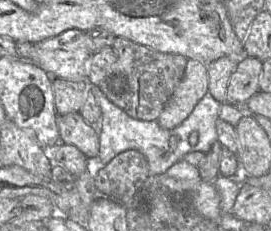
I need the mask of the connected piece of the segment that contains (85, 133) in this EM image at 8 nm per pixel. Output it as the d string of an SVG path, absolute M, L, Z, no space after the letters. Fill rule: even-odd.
M79 112L57 116L60 142L76 146L87 159L99 152L99 135L95 127L85 122Z

